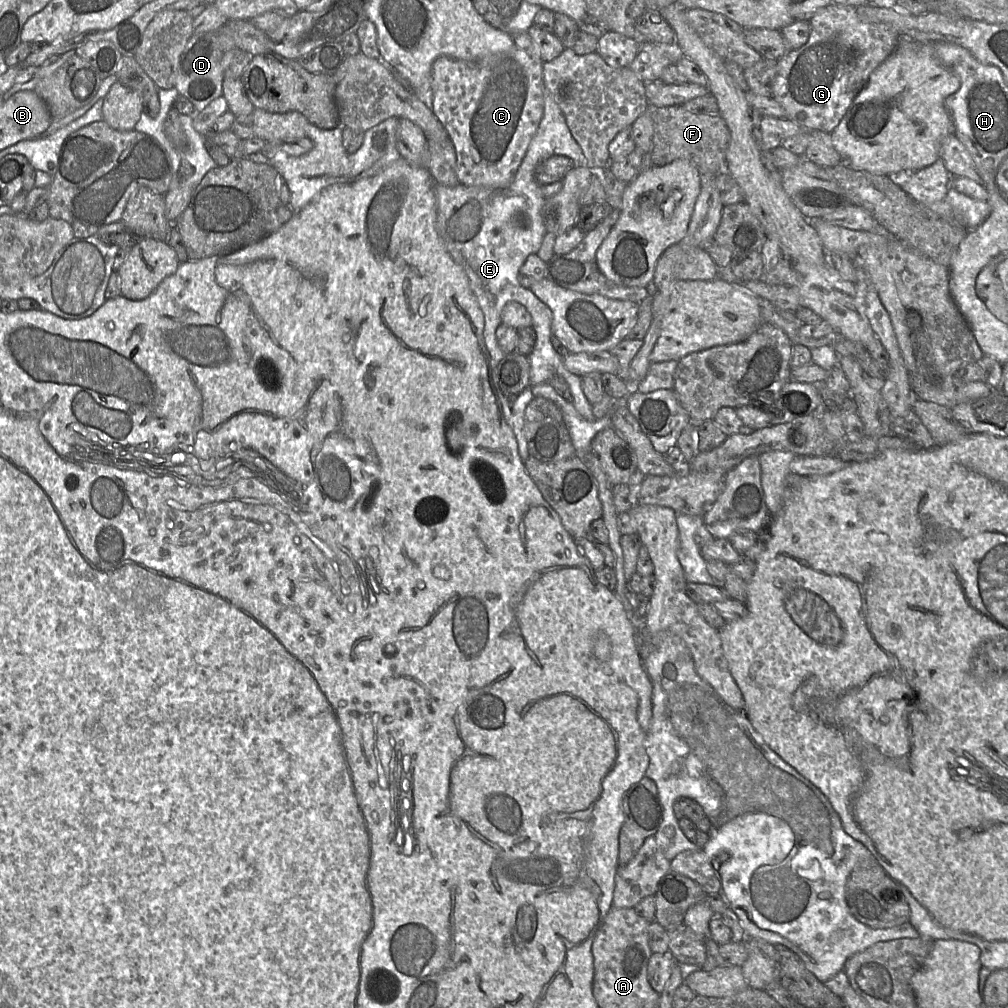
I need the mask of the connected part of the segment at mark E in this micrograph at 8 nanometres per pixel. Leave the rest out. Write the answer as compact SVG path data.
M544 87L544 114L513 181L507 187L497 189L463 184L453 187L435 184L436 226L447 251L466 272L471 290L484 314L484 341L491 357L492 368L507 355L500 348L496 338L496 330L502 324L502 310L507 303L518 302L531 315L532 328L536 333L534 349L528 356L529 387L532 389L536 385L549 383L555 376L564 378L569 385L575 409L585 419L592 421L595 420L592 404L583 393L582 378L565 368L564 357L551 343L551 309L529 288L521 286L518 279L521 266L530 254L537 254L547 232L542 217L546 198L542 194L543 185L538 184L535 179L535 170L542 161L554 155L570 158L575 166L587 165L583 151L572 136L564 114L550 91Z

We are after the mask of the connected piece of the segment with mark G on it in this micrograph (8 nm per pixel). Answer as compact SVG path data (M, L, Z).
M834 2L818 10L809 23L811 32L808 41L798 49L790 49L778 60L772 98L785 110L785 118L797 122L802 128L832 133L854 98L866 86L872 72L894 52L899 35L887 24L863 22L858 17L856 7Z

